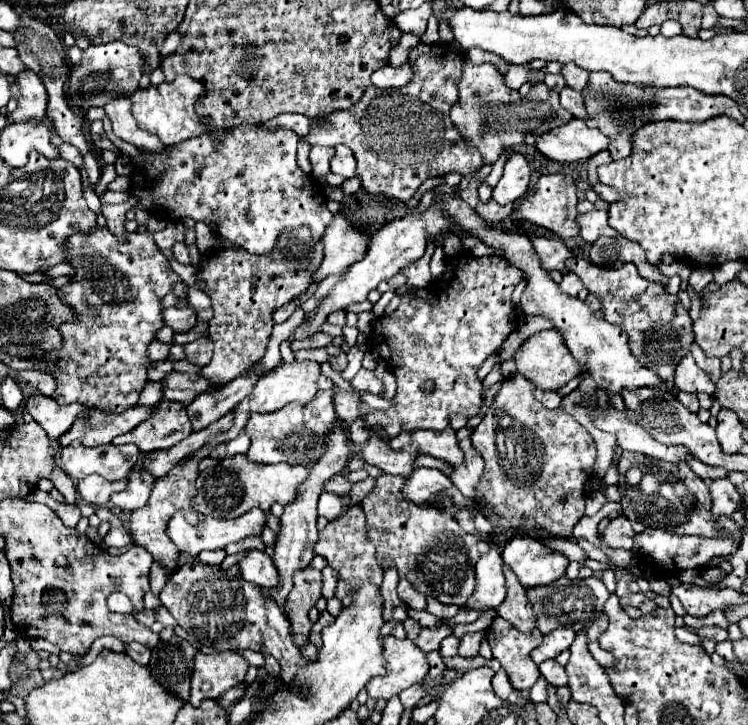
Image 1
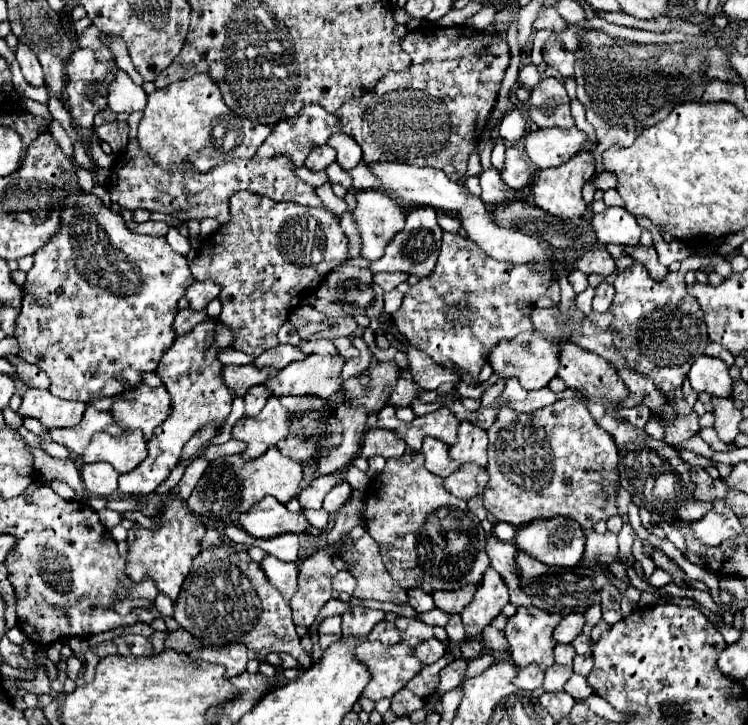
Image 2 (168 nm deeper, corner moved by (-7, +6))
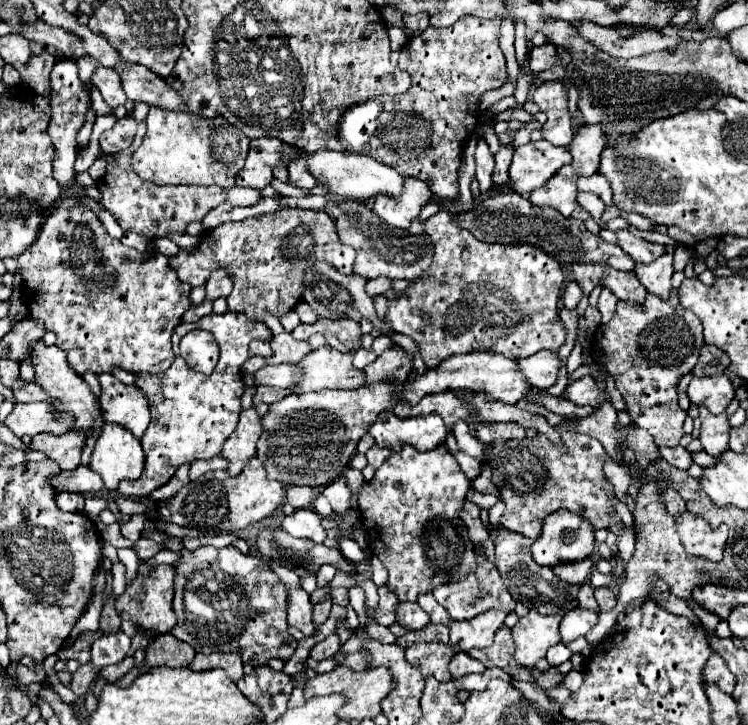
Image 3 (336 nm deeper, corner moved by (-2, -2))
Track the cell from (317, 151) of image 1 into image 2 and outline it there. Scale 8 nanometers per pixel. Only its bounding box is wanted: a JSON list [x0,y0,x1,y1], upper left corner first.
[304,144,336,172]

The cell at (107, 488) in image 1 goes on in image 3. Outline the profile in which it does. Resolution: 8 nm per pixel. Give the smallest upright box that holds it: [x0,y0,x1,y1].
[51,466,105,494]

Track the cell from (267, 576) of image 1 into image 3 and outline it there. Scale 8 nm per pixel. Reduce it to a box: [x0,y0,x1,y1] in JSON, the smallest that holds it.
[287,586,315,636]

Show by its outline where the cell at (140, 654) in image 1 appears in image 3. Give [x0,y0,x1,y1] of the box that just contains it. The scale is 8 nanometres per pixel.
[91,632,131,668]

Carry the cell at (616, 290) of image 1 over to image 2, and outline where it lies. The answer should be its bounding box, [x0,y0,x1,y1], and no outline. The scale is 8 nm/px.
[610,254,732,446]

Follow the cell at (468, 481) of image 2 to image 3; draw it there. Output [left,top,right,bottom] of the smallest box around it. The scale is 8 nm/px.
[471,464,499,496]

